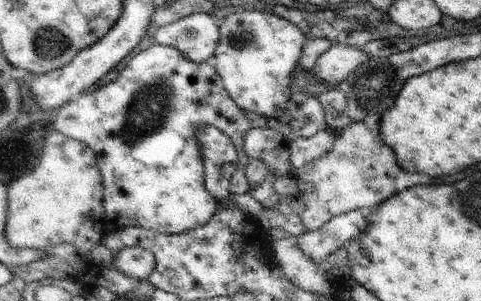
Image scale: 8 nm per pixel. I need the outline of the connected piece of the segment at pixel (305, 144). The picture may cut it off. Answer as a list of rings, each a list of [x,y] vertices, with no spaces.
[[[325,128],[317,132],[315,136],[292,140],[289,142],[291,165],[297,170],[311,161],[320,159],[333,148],[336,137],[337,132]]]

